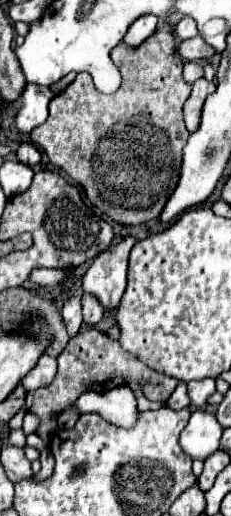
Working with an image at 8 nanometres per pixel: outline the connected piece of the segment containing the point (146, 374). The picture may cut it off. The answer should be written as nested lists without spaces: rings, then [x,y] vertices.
[[[87,329],[87,331],[81,331],[79,335],[75,335],[57,359],[59,359],[59,371],[57,371],[57,377],[53,379],[53,383],[43,389],[29,391],[27,399],[25,399],[25,409],[39,417],[39,427],[35,433],[45,443],[49,443],[51,429],[55,429],[57,415],[65,407],[71,407],[75,403],[75,399],[85,391],[109,391],[113,387],[123,385],[125,381],[143,381],[145,397],[151,401],[163,403],[169,399],[169,395],[177,387],[177,381],[173,377],[159,375],[157,371],[149,369],[137,357],[133,357],[125,349],[121,349],[121,345],[117,341],[111,341],[105,333],[101,333],[97,329]]]

